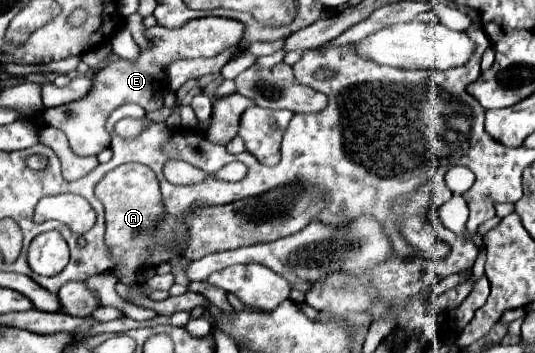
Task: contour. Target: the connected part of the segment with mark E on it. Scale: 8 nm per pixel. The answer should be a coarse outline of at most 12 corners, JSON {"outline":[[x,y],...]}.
{"outline":[[244,23],[146,29],[136,61],[108,61],[86,97],[42,113],[76,155],[110,147],[106,119],[164,105],[170,63],[236,47]]}

